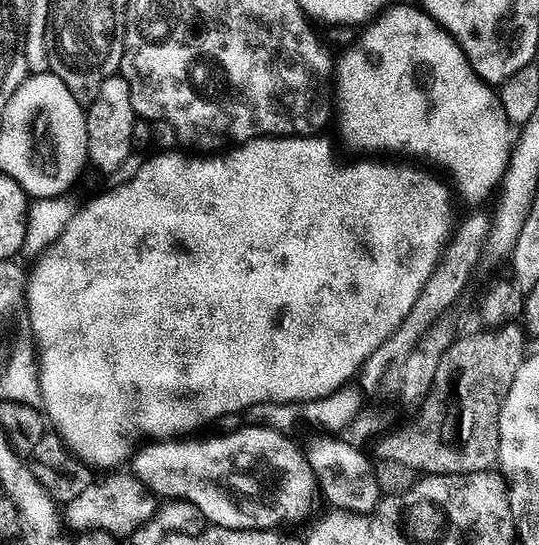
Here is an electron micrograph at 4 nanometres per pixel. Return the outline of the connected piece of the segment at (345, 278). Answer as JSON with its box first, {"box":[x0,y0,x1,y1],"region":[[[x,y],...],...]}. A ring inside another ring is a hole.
{"box":[25,134,452,470],"region":[[[315,134],[315,135],[313,135],[313,136],[257,136],[257,138],[255,138],[255,140],[248,140],[248,141],[246,141],[246,143],[245,143],[245,144],[240,144],[240,145],[237,145],[237,146],[234,146],[234,147],[231,147],[231,148],[230,148],[230,149],[229,149],[229,150],[226,150],[226,151],[223,151],[223,152],[222,152],[222,153],[221,153],[221,154],[187,154],[187,153],[186,153],[186,152],[185,152],[185,151],[182,151],[182,150],[162,150],[162,151],[159,151],[159,152],[158,152],[158,153],[157,153],[157,154],[154,154],[154,155],[158,155],[158,156],[154,156],[154,157],[152,157],[152,158],[151,158],[151,160],[149,160],[149,158],[146,158],[146,159],[143,159],[143,161],[142,161],[142,165],[141,165],[141,166],[140,166],[140,170],[138,170],[138,171],[137,171],[137,173],[136,173],[136,176],[135,176],[135,177],[134,177],[134,178],[132,178],[132,180],[131,180],[131,181],[128,181],[128,182],[127,182],[127,183],[126,183],[126,184],[122,184],[122,185],[118,185],[118,186],[116,186],[116,187],[115,187],[115,188],[107,188],[107,189],[105,189],[105,190],[102,190],[102,191],[100,191],[100,192],[101,192],[101,193],[100,193],[100,194],[99,194],[99,196],[94,196],[94,197],[92,197],[92,198],[91,198],[91,200],[90,200],[90,201],[88,201],[88,202],[87,202],[87,204],[86,204],[86,205],[84,205],[84,206],[83,206],[83,208],[82,208],[82,209],[80,209],[80,210],[79,210],[79,212],[78,212],[78,209],[77,209],[77,211],[75,211],[75,212],[74,212],[74,213],[73,213],[73,215],[71,215],[71,218],[70,218],[70,220],[69,220],[69,222],[68,222],[68,223],[66,223],[66,225],[65,225],[65,226],[64,226],[64,228],[63,228],[63,230],[62,230],[62,232],[61,232],[61,233],[59,233],[59,235],[58,235],[58,236],[57,236],[57,237],[56,237],[56,239],[55,239],[55,240],[54,240],[54,241],[53,241],[53,243],[52,243],[52,244],[51,244],[51,245],[50,245],[50,247],[49,247],[49,248],[47,248],[47,249],[46,249],[46,250],[45,250],[45,251],[43,251],[43,252],[42,252],[42,253],[41,253],[41,255],[39,255],[39,256],[38,256],[38,257],[37,257],[37,259],[35,259],[35,260],[38,260],[38,259],[39,259],[39,260],[38,260],[38,261],[36,261],[36,262],[35,262],[35,264],[34,264],[34,269],[32,269],[32,270],[31,270],[31,272],[28,272],[28,279],[27,279],[27,280],[26,280],[26,281],[25,281],[25,283],[26,283],[26,290],[25,290],[25,292],[26,292],[26,299],[27,299],[27,301],[30,301],[30,302],[34,302],[34,300],[38,300],[38,299],[39,299],[39,300],[38,300],[38,304],[39,304],[39,306],[40,306],[40,307],[42,307],[42,308],[46,308],[46,307],[48,307],[48,306],[49,306],[49,304],[50,304],[50,312],[42,312],[42,313],[40,313],[40,314],[39,314],[39,316],[38,316],[38,328],[39,328],[39,332],[36,332],[36,336],[37,336],[37,339],[38,339],[38,340],[39,340],[39,341],[41,341],[41,340],[40,340],[40,339],[42,339],[42,340],[46,340],[46,339],[50,339],[50,360],[43,360],[43,359],[39,359],[39,360],[38,360],[38,361],[37,361],[37,363],[38,363],[38,390],[39,390],[39,393],[40,393],[40,404],[41,404],[41,407],[42,407],[42,408],[43,408],[43,409],[44,409],[44,416],[45,416],[45,419],[46,419],[46,420],[47,420],[47,421],[49,421],[49,423],[50,423],[50,420],[51,420],[51,422],[52,422],[52,423],[54,423],[54,424],[51,424],[51,425],[52,425],[52,428],[53,428],[53,431],[55,431],[55,432],[57,432],[57,433],[58,433],[58,435],[59,435],[59,436],[61,436],[61,437],[62,437],[62,440],[63,440],[63,441],[64,441],[64,442],[65,442],[65,443],[66,443],[66,444],[67,444],[67,446],[68,446],[68,447],[70,447],[70,451],[71,451],[71,452],[73,452],[73,453],[74,453],[74,455],[75,455],[75,456],[77,456],[77,457],[78,457],[78,459],[79,459],[79,460],[83,460],[83,462],[85,462],[85,464],[89,464],[89,465],[91,465],[91,466],[93,466],[93,467],[94,467],[94,468],[95,468],[95,469],[98,469],[98,468],[106,468],[106,469],[102,469],[102,470],[114,470],[114,469],[117,469],[117,468],[118,468],[118,467],[119,467],[119,466],[122,466],[122,465],[125,465],[125,464],[122,464],[122,463],[124,463],[124,462],[125,462],[125,460],[126,460],[126,463],[127,463],[127,461],[129,461],[129,460],[130,460],[130,459],[131,459],[131,457],[133,457],[133,455],[134,455],[134,453],[135,453],[135,451],[136,451],[136,446],[138,446],[138,445],[141,445],[141,444],[142,444],[142,443],[143,443],[143,440],[142,440],[142,436],[147,436],[147,438],[148,438],[148,439],[147,439],[147,441],[150,441],[150,442],[161,442],[161,441],[163,441],[163,440],[165,440],[165,439],[167,439],[167,438],[174,438],[174,437],[178,437],[178,438],[182,438],[182,437],[185,437],[185,436],[186,436],[186,435],[187,435],[187,434],[190,434],[190,433],[193,433],[193,432],[190,432],[190,431],[192,431],[192,430],[193,430],[193,428],[198,428],[198,427],[200,427],[200,426],[201,426],[201,424],[206,424],[206,426],[210,426],[210,425],[213,425],[213,423],[214,423],[214,421],[215,421],[215,420],[219,420],[219,418],[220,418],[220,417],[221,417],[221,416],[223,416],[223,415],[224,415],[224,414],[232,414],[232,413],[233,413],[233,412],[237,412],[237,413],[239,413],[239,414],[242,414],[242,413],[245,413],[245,411],[244,411],[244,410],[245,410],[245,408],[254,408],[254,407],[256,407],[256,406],[257,406],[257,404],[261,404],[261,406],[267,406],[267,405],[269,405],[269,404],[284,404],[284,405],[287,405],[287,406],[294,406],[294,403],[296,403],[296,402],[297,402],[297,400],[322,400],[322,399],[323,399],[323,400],[324,400],[324,401],[325,401],[325,400],[326,400],[326,399],[327,399],[327,398],[329,398],[329,397],[330,397],[330,395],[331,395],[331,394],[332,394],[332,392],[333,392],[333,391],[335,391],[335,390],[337,390],[337,389],[338,389],[338,388],[340,388],[340,387],[342,387],[342,386],[343,386],[343,385],[345,385],[345,384],[347,384],[347,383],[349,383],[349,382],[350,382],[350,381],[353,381],[353,380],[354,380],[354,379],[355,379],[355,377],[357,377],[357,376],[358,376],[358,375],[359,375],[359,373],[361,373],[361,371],[362,371],[362,367],[363,367],[363,366],[364,366],[364,362],[365,362],[365,361],[366,361],[366,360],[367,360],[367,358],[368,358],[368,357],[369,357],[369,356],[370,356],[370,355],[372,355],[372,353],[374,353],[374,351],[375,351],[375,350],[376,350],[376,349],[377,349],[377,348],[378,348],[378,347],[379,347],[379,346],[380,346],[380,345],[382,345],[382,344],[383,344],[383,342],[385,342],[385,340],[387,340],[387,339],[388,339],[388,338],[389,338],[389,336],[390,336],[390,335],[392,335],[392,334],[393,334],[393,332],[394,332],[394,331],[395,331],[395,330],[396,330],[396,329],[398,329],[398,327],[399,327],[399,326],[400,326],[400,324],[401,324],[401,323],[402,323],[402,322],[404,322],[404,320],[405,320],[405,318],[406,318],[406,315],[407,315],[407,314],[408,314],[408,310],[412,310],[412,306],[413,306],[413,305],[414,305],[414,303],[415,303],[415,302],[416,302],[416,298],[417,298],[417,297],[418,297],[418,295],[419,295],[419,294],[420,294],[420,290],[421,290],[421,289],[422,289],[422,287],[423,287],[423,286],[424,286],[424,282],[428,282],[428,278],[429,278],[429,277],[430,277],[430,275],[431,275],[431,274],[432,274],[432,270],[433,270],[433,269],[434,269],[434,268],[435,268],[435,267],[436,267],[436,265],[437,265],[437,264],[438,264],[438,257],[439,257],[439,256],[441,256],[441,255],[442,255],[442,250],[443,250],[443,248],[445,248],[445,247],[446,247],[446,246],[447,246],[447,244],[448,244],[448,241],[449,241],[449,239],[450,239],[450,237],[451,237],[451,235],[452,235],[452,223],[451,223],[451,224],[450,224],[450,206],[449,206],[449,204],[448,204],[448,194],[447,194],[447,192],[446,192],[446,191],[445,191],[445,190],[444,190],[444,189],[443,189],[443,188],[442,188],[442,187],[441,187],[441,186],[440,186],[440,184],[439,184],[439,182],[438,182],[438,181],[437,181],[437,180],[436,180],[436,179],[435,179],[435,178],[434,178],[434,177],[432,177],[432,176],[428,176],[428,175],[427,175],[427,174],[426,174],[426,173],[424,173],[424,172],[420,172],[420,171],[419,171],[419,170],[418,170],[418,169],[416,169],[416,168],[405,168],[405,166],[404,166],[404,165],[402,165],[402,164],[381,164],[381,162],[380,162],[380,161],[378,161],[378,160],[381,160],[381,159],[378,159],[378,158],[358,158],[358,159],[362,159],[362,160],[358,160],[358,161],[356,161],[356,162],[355,162],[355,164],[342,164],[342,165],[338,165],[338,164],[337,164],[337,162],[336,162],[336,161],[334,161],[334,152],[333,152],[333,150],[332,150],[332,149],[330,149],[330,144],[329,144],[329,142],[328,142],[328,141],[326,141],[326,140],[325,140],[325,138],[324,138],[324,137],[325,137],[325,135],[322,135],[322,134]]]}

